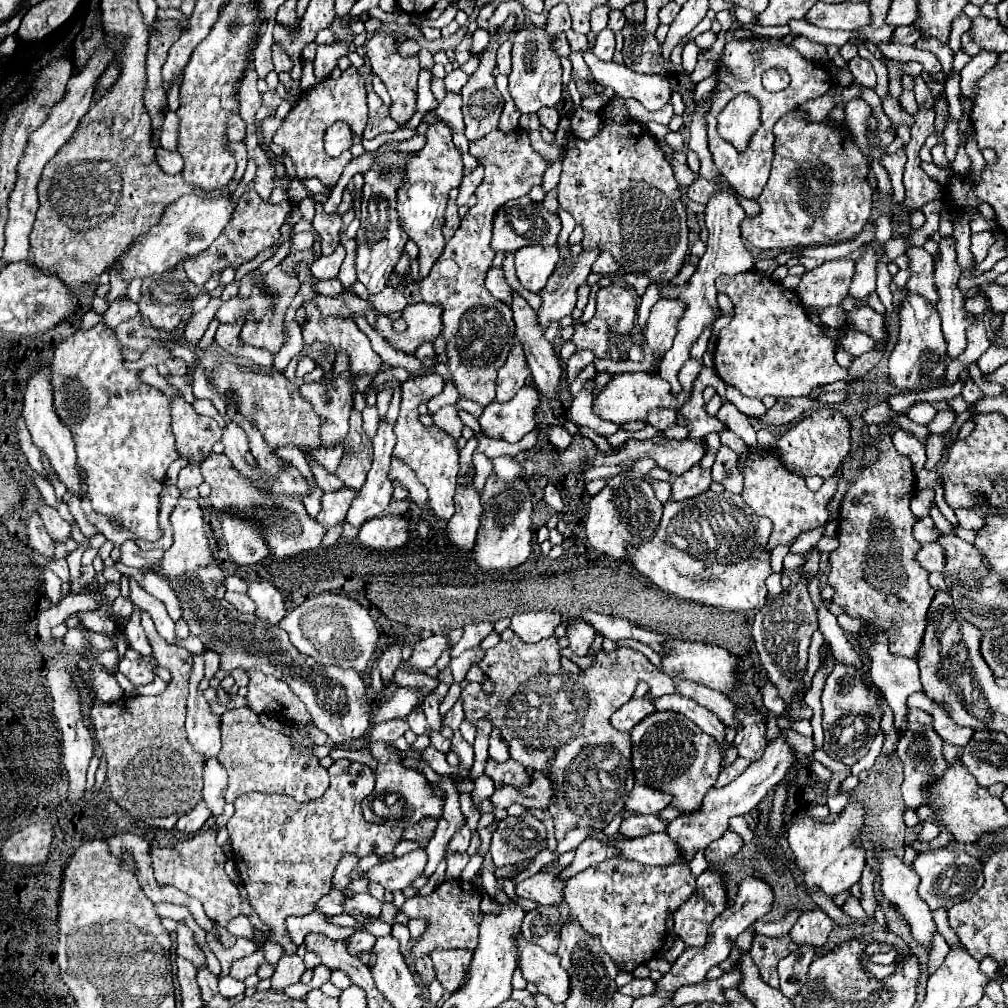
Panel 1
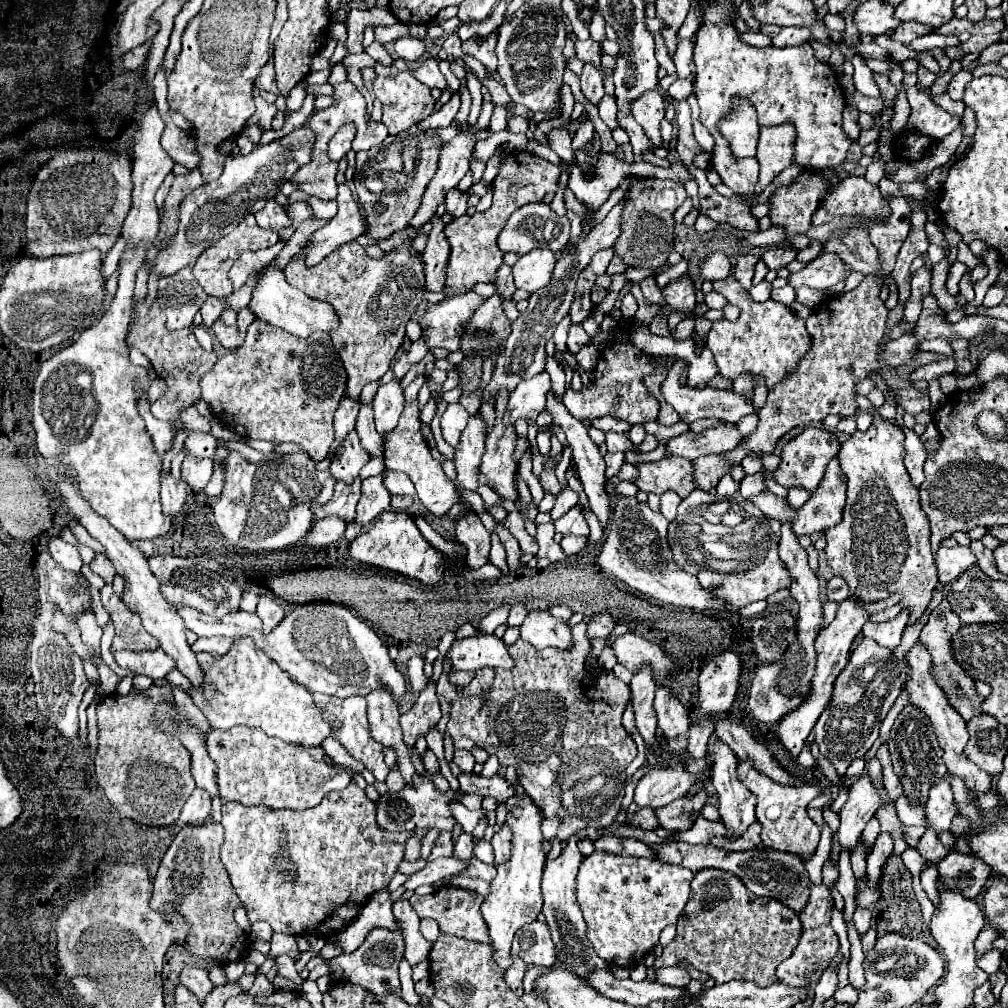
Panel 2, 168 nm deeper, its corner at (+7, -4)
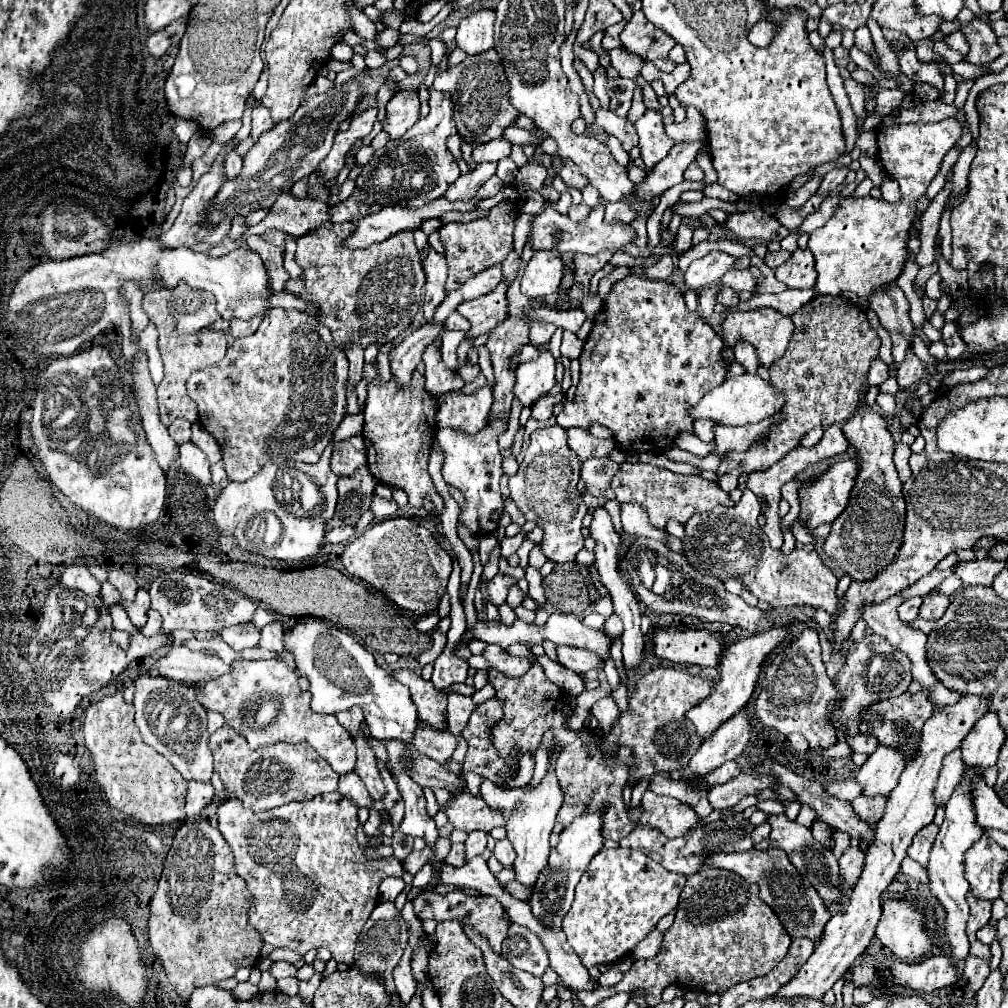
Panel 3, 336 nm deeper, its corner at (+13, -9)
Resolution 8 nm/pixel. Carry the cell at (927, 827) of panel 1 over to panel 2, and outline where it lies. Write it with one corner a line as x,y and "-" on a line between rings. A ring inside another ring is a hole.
948,777
938,781
928,795
928,803
924,807
928,825
938,833
938,831
948,831
954,815
956,815
956,805
952,797
952,787
948,787

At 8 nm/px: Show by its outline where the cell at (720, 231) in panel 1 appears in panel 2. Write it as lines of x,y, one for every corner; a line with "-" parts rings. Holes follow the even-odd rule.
714,253
710,257
706,257
700,265
700,277
708,279
708,281
716,281
722,277
730,275
730,259
724,253

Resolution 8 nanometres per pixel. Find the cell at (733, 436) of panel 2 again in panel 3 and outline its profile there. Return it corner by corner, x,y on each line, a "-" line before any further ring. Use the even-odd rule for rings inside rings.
774,416
766,422
758,422
758,424
750,424
750,426
714,426
714,450
710,454
726,454
726,450
746,450
746,446
750,446
750,442
758,442
758,438
762,438
762,434
766,434
766,430
770,430
770,422
774,420

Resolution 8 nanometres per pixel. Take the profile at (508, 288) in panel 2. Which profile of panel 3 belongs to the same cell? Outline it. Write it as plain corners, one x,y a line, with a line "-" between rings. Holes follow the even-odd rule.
510,252
508,258
502,262
502,276
504,276
502,282
512,284
514,278
516,278
516,274
518,274
518,266
520,266
520,258
514,252

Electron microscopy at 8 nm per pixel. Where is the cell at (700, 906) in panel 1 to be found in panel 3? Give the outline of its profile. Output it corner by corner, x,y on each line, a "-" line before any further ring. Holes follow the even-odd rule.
702,868
700,872
692,874
680,894
680,904
676,910
676,920
670,926
670,930
664,934
664,942
660,946
660,952
656,958
648,960
648,964
632,964
628,972
624,972
624,978
610,986
610,988
598,988
596,992
586,992
586,994
576,994
586,1006
594,1006
600,1002
604,996
616,994
616,992
634,992
636,988
646,990
646,1002
650,1006
656,1006
660,1002
662,990
666,986
680,986
688,990
698,990
698,992
714,992
714,994
724,994
730,986
748,982
758,976
766,976
776,964
782,962
782,958
788,952
792,938
780,924
778,916
772,912
770,906
766,906
758,898
758,886
742,882
736,874
730,874
726,870
718,868

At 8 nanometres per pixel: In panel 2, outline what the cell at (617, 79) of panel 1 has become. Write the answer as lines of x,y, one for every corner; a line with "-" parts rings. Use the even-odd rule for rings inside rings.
646,91
640,99
632,103
632,115
636,121
642,125
646,137
652,143
652,149
658,149
664,145
662,135
660,135
660,123
664,119
666,107
664,107
664,97
660,91

